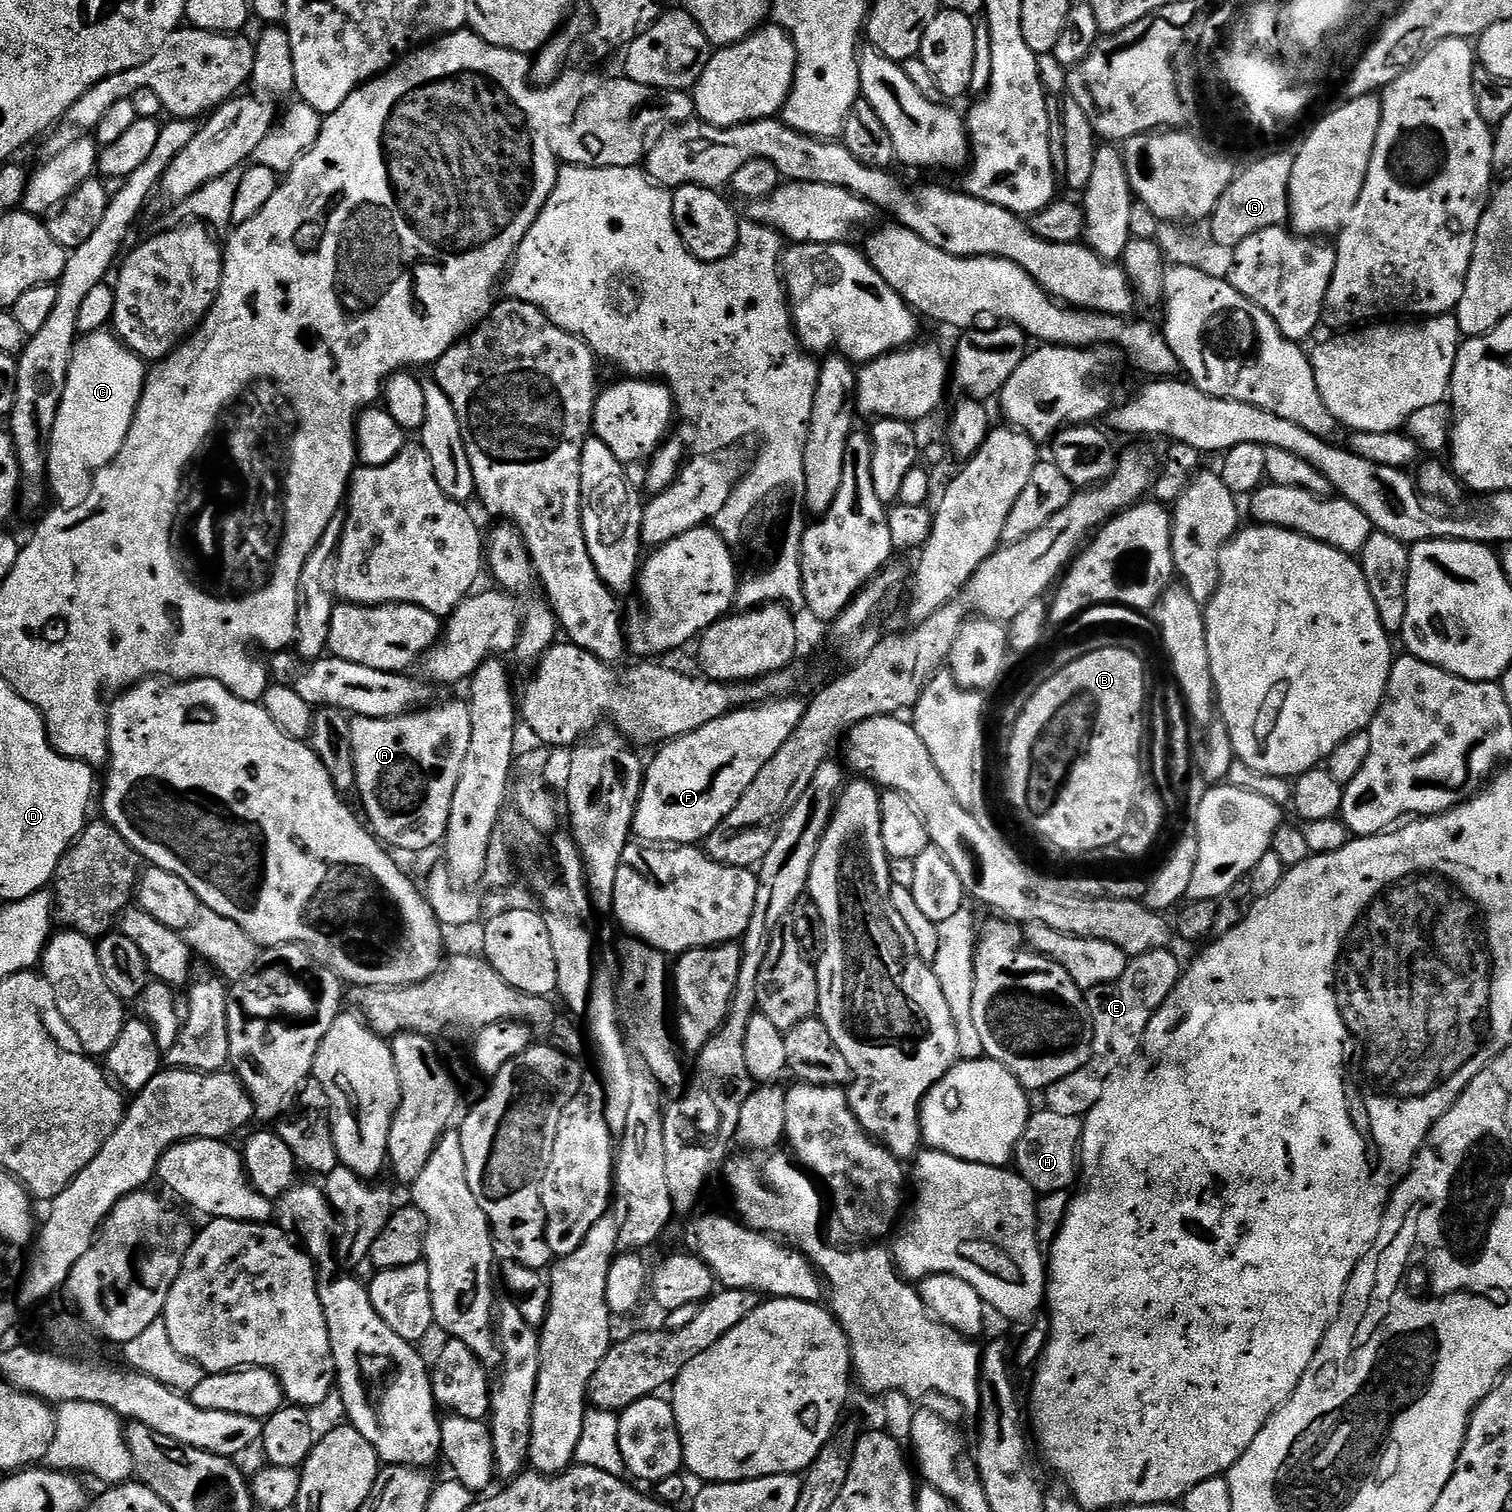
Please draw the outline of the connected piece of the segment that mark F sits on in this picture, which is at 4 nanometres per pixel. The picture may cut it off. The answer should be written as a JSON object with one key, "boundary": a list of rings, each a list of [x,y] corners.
{"boundary":[[[800,698],[770,700],[766,704],[758,704],[751,708],[741,708],[727,712],[714,722],[706,722],[698,730],[667,741],[647,765],[644,773],[644,785],[640,791],[640,801],[636,803],[636,817],[632,823],[633,833],[641,841],[661,846],[696,846],[707,841],[709,834],[738,806],[738,798],[746,794],[746,786],[758,778],[758,770],[778,754],[782,742],[794,734],[798,722],[802,718],[806,704]]]}

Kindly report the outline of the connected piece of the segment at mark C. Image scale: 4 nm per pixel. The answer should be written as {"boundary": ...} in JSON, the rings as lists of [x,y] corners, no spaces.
{"boundary":[[[111,331],[81,335],[70,352],[68,375],[63,377],[64,397],[60,400],[60,413],[52,424],[50,440],[50,488],[56,491],[61,505],[75,506],[83,501],[93,486],[94,477],[122,450],[128,437],[140,393],[144,391],[146,364],[131,348],[125,346]]]}

